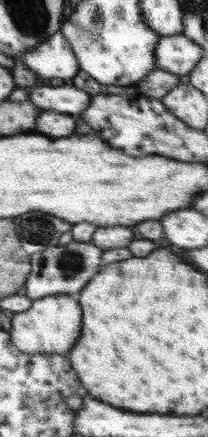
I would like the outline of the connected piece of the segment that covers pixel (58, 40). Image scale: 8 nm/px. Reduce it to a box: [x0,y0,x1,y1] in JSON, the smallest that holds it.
[20,32,80,82]

